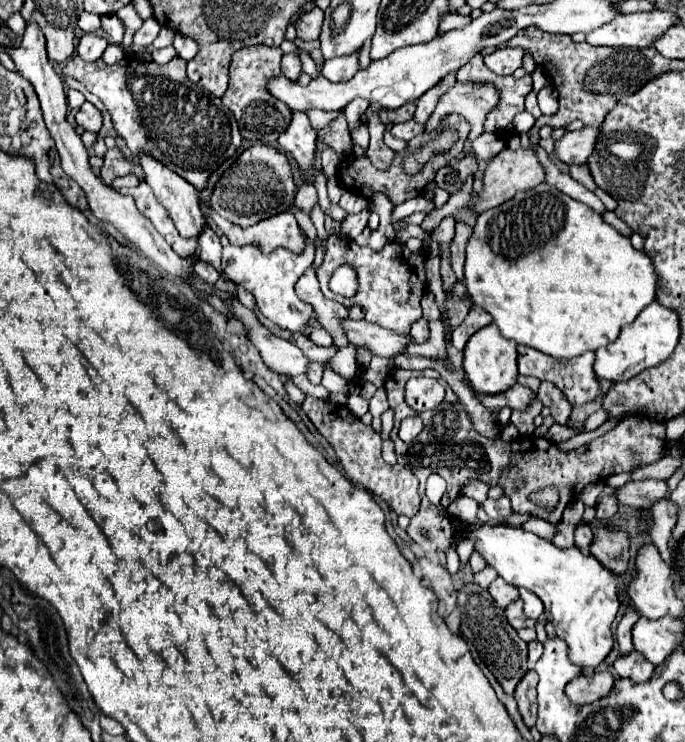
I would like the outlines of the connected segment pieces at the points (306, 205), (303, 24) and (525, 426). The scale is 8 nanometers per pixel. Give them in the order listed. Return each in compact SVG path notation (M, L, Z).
M307 182L305 186L301 186L297 190L297 198L295 198L293 206L299 208L301 212L305 212L307 216L311 216L311 210L313 210L315 204L317 204L317 190L315 190L315 186L311 182Z
M313 8L311 12L303 14L301 20L297 22L297 36L305 42L317 40L319 32L323 26L323 10L321 8Z
M535 398L525 410L515 410L515 412L511 414L511 422L517 426L519 432L531 434L531 432L535 430L533 418L541 414L542 407L542 402L538 398Z

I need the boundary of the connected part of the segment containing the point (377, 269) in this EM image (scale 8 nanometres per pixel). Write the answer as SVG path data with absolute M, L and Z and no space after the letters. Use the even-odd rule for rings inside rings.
M333 234L327 240L327 254L325 254L321 268L317 270L317 278L319 278L321 290L327 298L333 298L347 308L353 304L361 304L365 308L367 322L379 324L381 328L407 336L411 324L421 318L421 298L425 294L427 280L425 280L425 276L421 276L425 272L419 272L419 270L425 268L425 260L427 260L427 252L423 252L423 250L411 252L401 242L387 242L383 246L383 250L371 250L371 248L359 246L353 240L347 240L339 234ZM343 264L349 264L357 272L359 284L367 284L367 288L359 288L357 294L351 298L339 296L329 290L329 280L331 280L333 272Z

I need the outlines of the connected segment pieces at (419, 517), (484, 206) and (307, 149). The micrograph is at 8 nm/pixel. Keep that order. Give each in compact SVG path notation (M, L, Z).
M421 494L421 508L411 518L411 524L407 528L407 534L425 550L445 550L451 544L457 544L461 540L461 534L455 530L449 530L447 512L441 514L441 508L429 504L425 494Z
M505 148L489 162L485 176L483 176L483 182L485 182L485 190L479 194L479 198L473 206L475 212L485 212L489 208L495 208L495 206L511 200L517 192L525 192L529 188L543 184L545 182L545 170L543 170L543 164L539 162L535 150L531 150L531 148L519 148L519 150Z
M293 112L293 120L289 128L279 136L279 144L283 150L289 150L303 176L307 176L313 170L317 132L311 128L305 112Z

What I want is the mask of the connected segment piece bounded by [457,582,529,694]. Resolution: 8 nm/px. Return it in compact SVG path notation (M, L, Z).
M467 582L459 592L457 592L457 608L461 610L461 632L467 640L475 644L479 650L483 662L487 668L495 674L499 684L507 694L513 694L515 686L523 678L523 674L529 670L527 664L527 642L519 638L519 634L513 630L513 626L505 618L505 610L491 600L489 590L481 588L475 582Z

